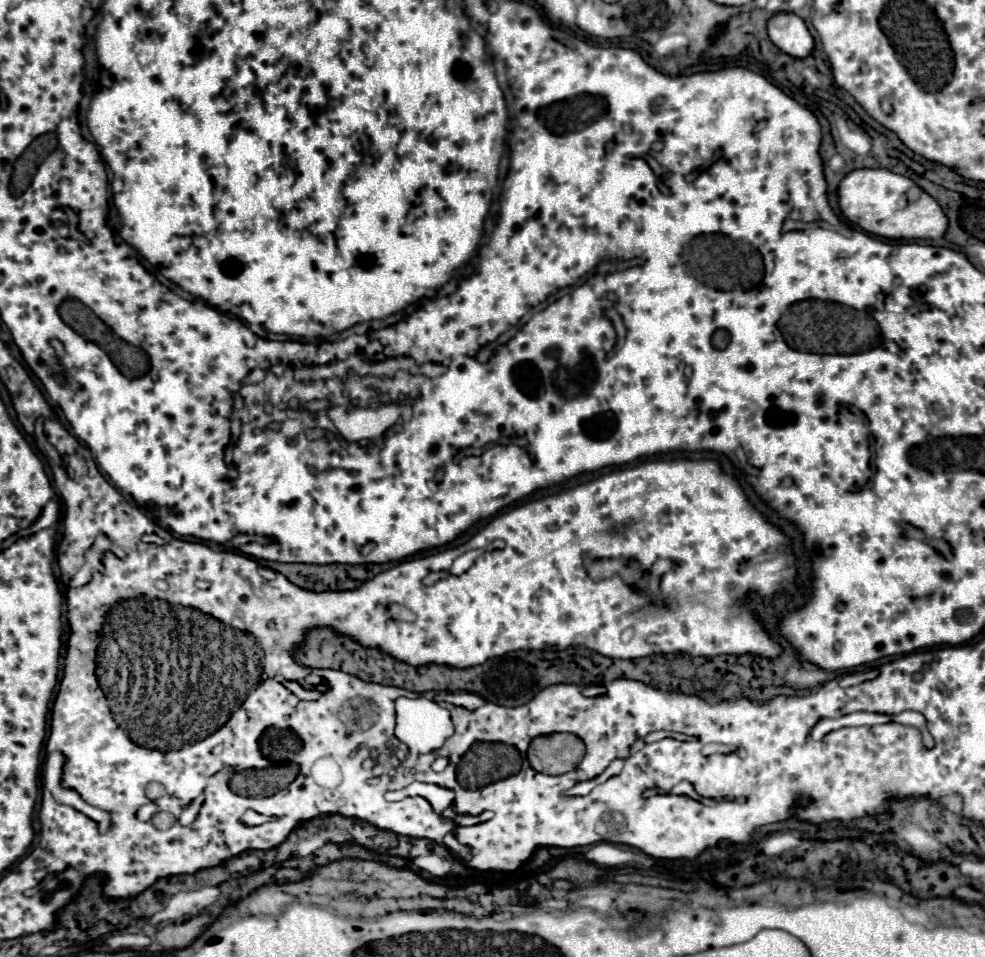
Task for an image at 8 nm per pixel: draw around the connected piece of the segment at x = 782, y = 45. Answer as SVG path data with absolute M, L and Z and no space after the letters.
M791 12L775 14L769 24L769 38L771 42L793 58L807 58L813 52L813 36L809 34L803 18Z

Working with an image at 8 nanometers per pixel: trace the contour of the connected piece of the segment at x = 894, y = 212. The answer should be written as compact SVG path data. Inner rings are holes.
M885 168L851 170L839 182L837 196L843 216L875 236L895 240L935 240L947 230L947 218L941 206L913 180Z

